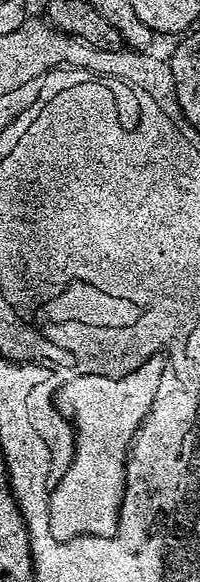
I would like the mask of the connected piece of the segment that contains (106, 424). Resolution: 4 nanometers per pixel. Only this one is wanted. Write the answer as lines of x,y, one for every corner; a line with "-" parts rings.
155,359
155,363
147,363
143,371
135,371
135,375
119,379
119,383
111,383
111,379
71,377
68,383
60,385
53,401
61,405
67,415
75,415
75,419
79,419
79,459
75,459
71,475
63,479
59,495
119,495
119,483
123,483
123,447
127,447
127,439
131,439
135,423
143,419
143,411
147,411
147,403
151,403
151,395
155,395
155,387
159,387
159,371
163,371
163,363

